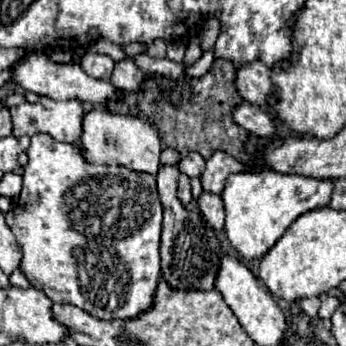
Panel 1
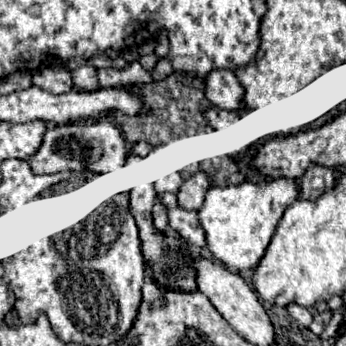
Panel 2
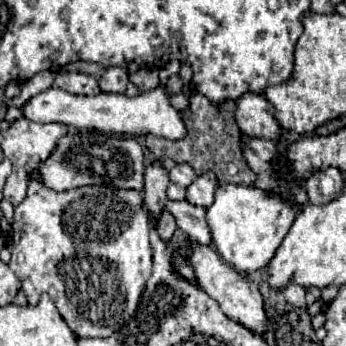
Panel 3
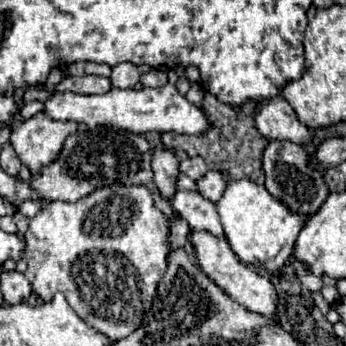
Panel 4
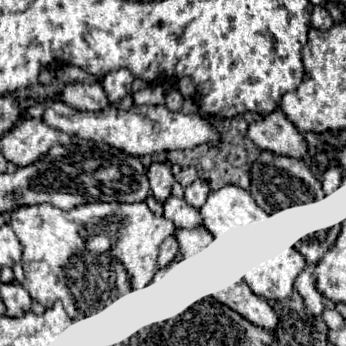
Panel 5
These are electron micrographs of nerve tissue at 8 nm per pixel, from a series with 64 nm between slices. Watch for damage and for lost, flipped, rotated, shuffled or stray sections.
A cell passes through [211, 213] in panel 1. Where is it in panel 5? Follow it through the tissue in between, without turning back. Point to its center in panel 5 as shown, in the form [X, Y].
[185, 217]

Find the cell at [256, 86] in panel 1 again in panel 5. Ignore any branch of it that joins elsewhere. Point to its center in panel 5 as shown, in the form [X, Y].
[276, 134]

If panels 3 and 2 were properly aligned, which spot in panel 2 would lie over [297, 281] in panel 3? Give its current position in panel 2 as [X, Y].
[294, 288]

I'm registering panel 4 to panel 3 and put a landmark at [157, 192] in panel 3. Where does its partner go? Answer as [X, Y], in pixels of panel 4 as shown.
[169, 186]

